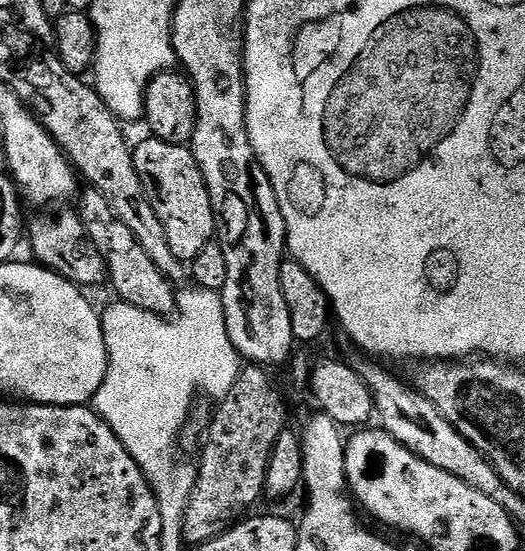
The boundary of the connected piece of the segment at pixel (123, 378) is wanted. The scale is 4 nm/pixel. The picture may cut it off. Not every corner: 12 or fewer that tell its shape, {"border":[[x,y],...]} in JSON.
{"border":[[221,292],[173,319],[100,313],[110,365],[92,405],[159,499],[192,495],[178,446],[198,393],[240,358]]}

